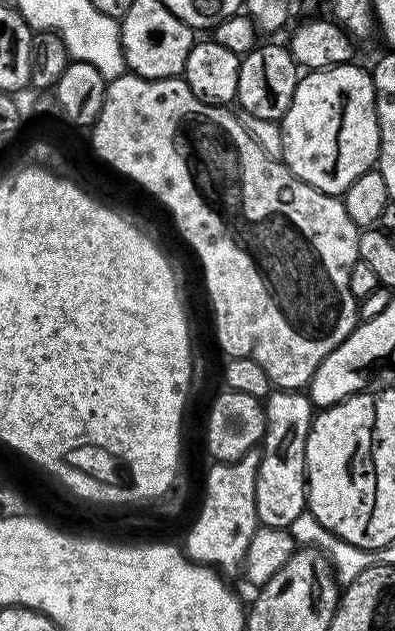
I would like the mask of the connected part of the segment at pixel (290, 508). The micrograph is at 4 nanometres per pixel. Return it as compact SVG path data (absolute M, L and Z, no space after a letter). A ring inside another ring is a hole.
M273 392L263 402L265 433L261 469L257 472L255 500L259 507L261 526L284 530L307 510L305 480L305 445L315 407L305 392ZM265 444L265 446L264 446Z

